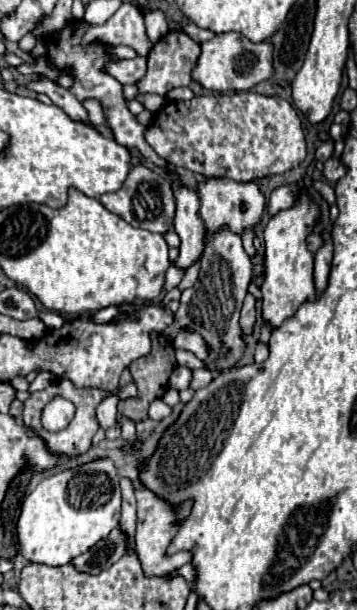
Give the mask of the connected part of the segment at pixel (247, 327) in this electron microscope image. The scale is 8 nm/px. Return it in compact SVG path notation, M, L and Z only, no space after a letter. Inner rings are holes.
M246 297L244 305L242 305L242 313L240 313L240 331L244 337L248 337L254 331L256 325L256 299L254 297Z

